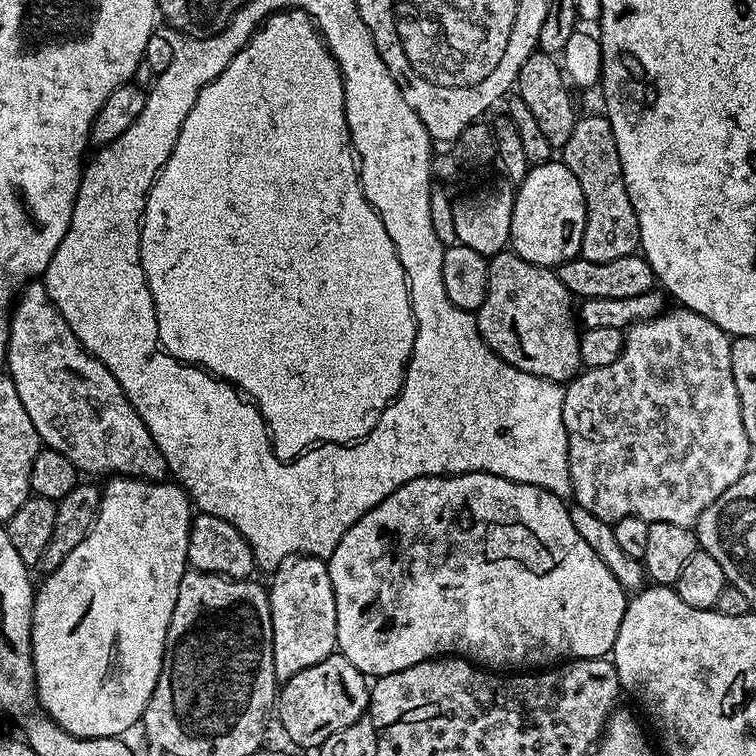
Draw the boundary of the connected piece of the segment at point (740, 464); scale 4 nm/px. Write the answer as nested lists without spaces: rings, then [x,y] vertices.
[[[683,306],[665,310],[661,316],[650,318],[646,322],[638,322],[627,329],[622,340],[618,358],[610,362],[610,366],[589,368],[581,371],[575,378],[567,381],[562,402],[562,418],[568,435],[568,461],[570,462],[570,478],[572,479],[572,496],[575,503],[581,504],[590,515],[605,521],[615,522],[627,516],[637,516],[649,522],[674,522],[674,526],[692,528],[696,520],[722,494],[722,490],[730,490],[738,478],[749,471],[748,459],[754,452],[754,446],[746,434],[746,426],[742,426],[742,406],[738,398],[738,386],[734,386],[732,373],[732,340],[710,318],[702,318],[702,314],[691,312]]]

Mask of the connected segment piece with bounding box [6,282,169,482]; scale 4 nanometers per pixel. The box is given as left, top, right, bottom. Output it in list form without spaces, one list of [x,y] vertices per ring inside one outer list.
[[[29,283],[24,290],[21,296],[19,293],[8,321],[6,372],[12,377],[18,398],[22,398],[22,406],[26,406],[26,414],[30,414],[30,422],[34,422],[34,430],[38,430],[41,441],[58,450],[58,454],[66,454],[81,473],[112,472],[108,474],[163,481],[169,475],[166,458],[162,458],[162,450],[158,450],[154,438],[150,438],[150,430],[146,430],[114,374],[110,374],[101,360],[81,348],[74,330],[70,330],[66,318],[56,309],[43,283]]]

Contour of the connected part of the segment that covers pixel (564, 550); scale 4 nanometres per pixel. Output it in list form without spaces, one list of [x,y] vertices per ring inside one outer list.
[[[467,472],[461,476],[423,476],[406,482],[406,486],[398,486],[398,490],[394,490],[394,494],[390,494],[385,500],[378,502],[378,506],[374,506],[374,510],[370,510],[357,524],[350,526],[350,530],[346,530],[346,534],[342,534],[342,542],[338,542],[334,554],[327,557],[326,563],[330,582],[334,586],[336,647],[339,655],[346,657],[359,672],[364,673],[365,677],[368,678],[394,674],[398,670],[406,670],[418,662],[426,662],[433,658],[463,658],[485,670],[544,670],[549,666],[556,666],[561,662],[570,660],[604,658],[611,653],[614,642],[618,638],[618,626],[622,626],[622,614],[626,614],[626,606],[630,599],[629,593],[619,584],[618,579],[614,578],[614,574],[607,569],[605,562],[602,562],[598,554],[590,548],[589,543],[574,530],[574,525],[570,520],[569,505],[561,497],[533,484],[519,484],[513,480],[498,478],[494,474],[486,474],[485,472]]]

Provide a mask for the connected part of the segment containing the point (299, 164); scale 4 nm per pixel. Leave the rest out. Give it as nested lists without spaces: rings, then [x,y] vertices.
[[[289,8],[287,12],[273,12],[267,20],[261,24],[255,34],[248,39],[248,44],[222,70],[218,78],[211,80],[198,94],[190,114],[186,114],[186,122],[182,122],[182,130],[178,134],[178,142],[174,142],[174,150],[170,158],[160,169],[159,176],[148,191],[144,200],[144,218],[140,226],[140,265],[144,271],[144,277],[148,283],[148,289],[154,302],[154,314],[158,322],[158,338],[163,351],[169,352],[175,360],[182,360],[185,364],[204,369],[228,381],[235,386],[245,397],[251,398],[256,407],[260,409],[264,426],[268,429],[268,439],[271,442],[272,453],[282,466],[292,468],[292,464],[300,464],[300,460],[308,460],[322,444],[348,447],[351,443],[362,440],[371,434],[378,418],[386,410],[386,406],[396,399],[400,388],[404,384],[404,371],[408,368],[408,359],[412,357],[412,347],[416,341],[416,320],[412,316],[412,299],[408,296],[408,279],[404,277],[402,262],[398,262],[398,254],[394,250],[394,242],[390,242],[390,234],[386,234],[386,226],[382,222],[380,213],[373,208],[371,202],[364,197],[364,191],[360,185],[360,173],[358,171],[358,157],[352,147],[352,136],[348,133],[346,122],[346,106],[344,105],[344,79],[331,50],[324,43],[324,37],[320,35],[315,24],[305,16],[302,10]]]

